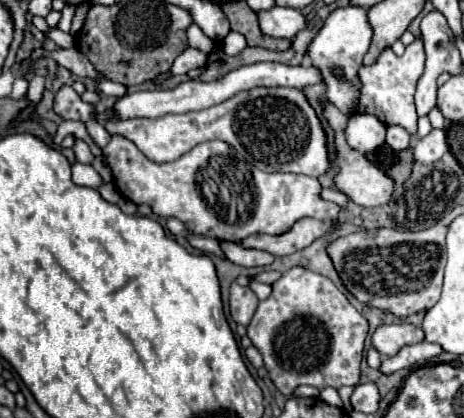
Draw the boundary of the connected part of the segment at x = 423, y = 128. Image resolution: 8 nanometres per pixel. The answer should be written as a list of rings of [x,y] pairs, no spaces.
[[[421,117],[421,119],[419,119],[417,133],[411,137],[411,145],[409,145],[409,149],[413,149],[413,145],[415,145],[419,139],[423,139],[429,131],[431,131],[431,123],[429,123],[429,119],[427,119],[427,117]]]

